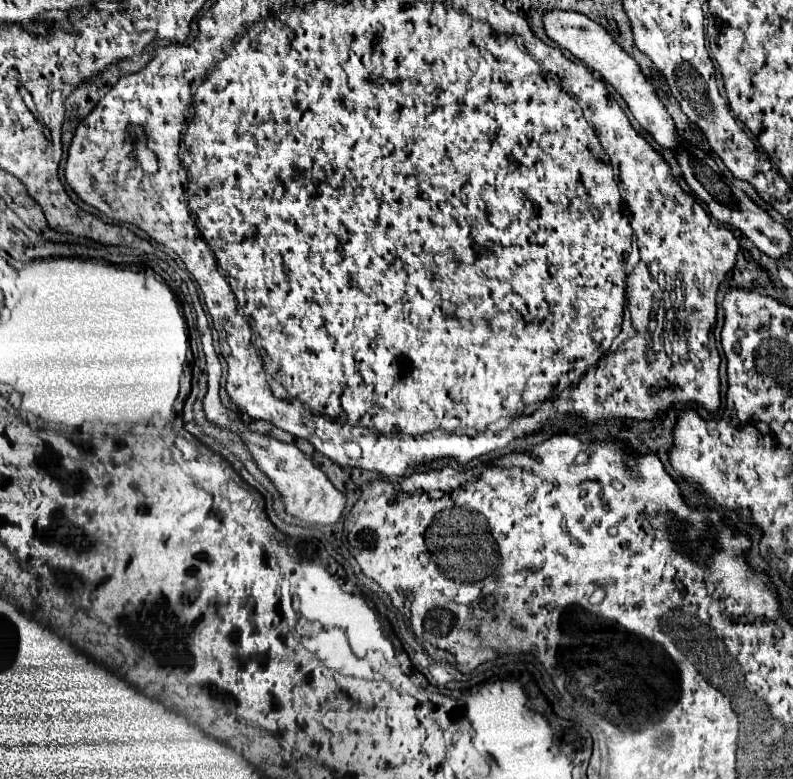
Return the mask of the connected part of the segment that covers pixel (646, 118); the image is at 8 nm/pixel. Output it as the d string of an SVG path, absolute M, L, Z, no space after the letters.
M551 10L543 16L543 28L545 28L545 34L549 40L557 42L557 46L569 50L577 60L585 62L585 66L599 72L601 78L605 82L609 82L621 94L621 98L627 102L631 114L637 118L641 128L647 134L651 134L659 146L671 148L671 146L679 144L679 140L675 136L675 124L673 124L671 116L667 114L665 106L661 104L661 100L657 98L653 82L641 74L637 62L627 52L621 50L621 46L609 36L609 32L603 26L599 26L597 22L593 22L591 18L587 18L585 14L579 14L579 12Z

